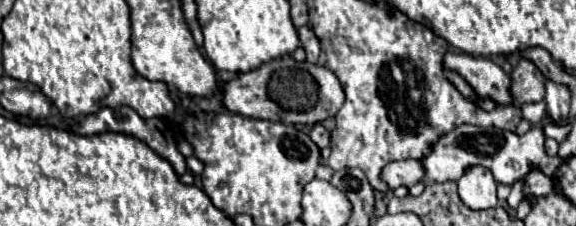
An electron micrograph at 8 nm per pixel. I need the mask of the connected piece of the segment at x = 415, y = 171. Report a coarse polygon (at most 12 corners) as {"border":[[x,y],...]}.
{"border":[[401,160],[383,168],[391,190],[425,182],[419,160]]}

